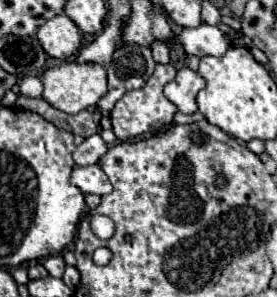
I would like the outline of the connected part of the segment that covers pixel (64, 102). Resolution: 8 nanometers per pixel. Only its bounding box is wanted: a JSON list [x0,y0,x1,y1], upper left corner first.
[42,62,108,114]

